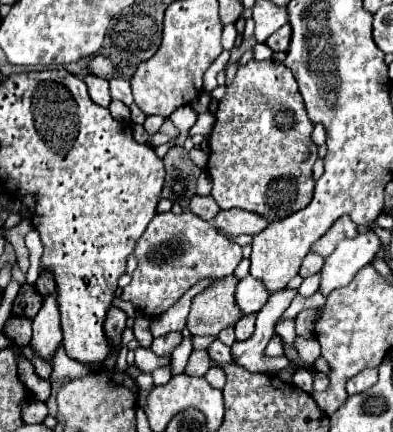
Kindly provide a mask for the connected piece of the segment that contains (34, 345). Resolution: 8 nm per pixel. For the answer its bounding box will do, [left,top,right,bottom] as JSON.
[29,295,61,361]

